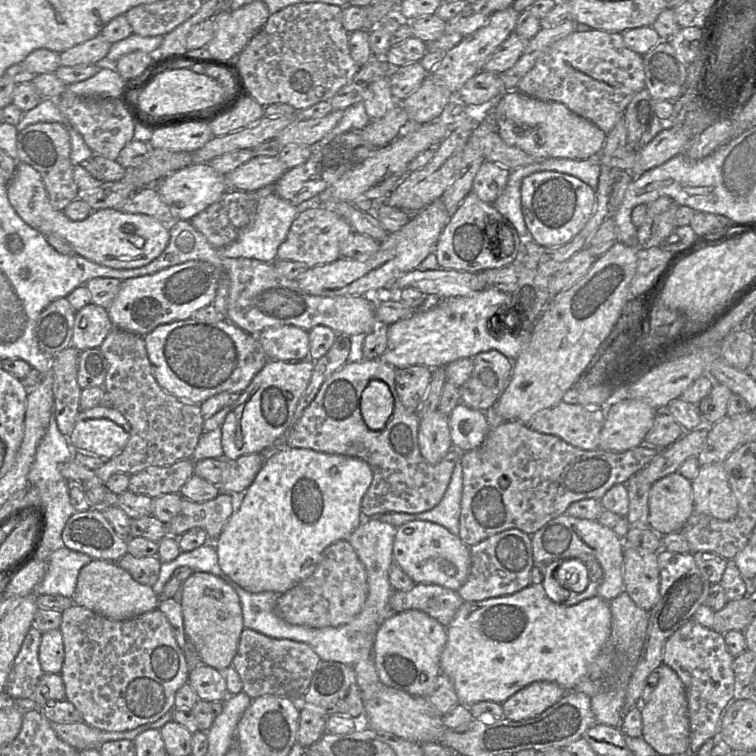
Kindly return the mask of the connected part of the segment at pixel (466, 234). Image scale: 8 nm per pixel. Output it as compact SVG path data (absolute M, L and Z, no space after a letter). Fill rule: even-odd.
M471 190L442 229L434 252L437 262L442 269L478 273L486 269L511 265L514 262L514 258L517 258L518 242L521 241L514 225L507 218L503 217L492 204L482 201ZM491 220L497 220L512 229L510 231L514 239L514 250L511 255L505 258L492 255L491 253L491 246L487 242L487 225Z

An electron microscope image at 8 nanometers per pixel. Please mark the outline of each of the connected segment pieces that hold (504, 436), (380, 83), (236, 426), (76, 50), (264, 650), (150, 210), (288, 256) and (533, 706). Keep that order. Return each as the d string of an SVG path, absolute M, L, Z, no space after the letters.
M503 421L491 427L480 446L460 454L463 492L459 523L459 538L468 547L508 529L519 529L533 535L550 520L565 514L567 508L582 499L601 500L616 484L625 484L659 453L660 449L641 444L624 452L602 449L582 450L561 438L539 433L519 421Z
M379 77L370 83L364 93L363 104L371 121L383 117L399 104L392 95L389 77Z
M307 358L299 362L269 360L255 375L249 386L237 394L221 426L223 459L233 461L253 453L278 450L283 434L293 426L297 404L308 387L314 362Z
M99 33L96 37L60 53L60 66L104 64L111 44Z
M244 628L231 665L241 678L242 691L252 700L266 694L273 694L300 702L319 662L318 655L305 643L273 639L252 629Z
M156 188L139 190L120 206L120 210L125 213L154 217L166 226L172 226L178 221L163 202Z
M311 203L300 208L285 241L278 248L277 259L301 262L309 268L334 262L341 257L341 246L352 232L351 226L335 212Z
M533 682L502 703L503 717L512 721L537 717L562 699L566 692L555 682Z

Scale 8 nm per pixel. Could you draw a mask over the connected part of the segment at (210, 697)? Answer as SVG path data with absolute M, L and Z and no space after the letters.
M200 664L189 672L188 683L200 700L224 702L228 697L223 672L206 664Z

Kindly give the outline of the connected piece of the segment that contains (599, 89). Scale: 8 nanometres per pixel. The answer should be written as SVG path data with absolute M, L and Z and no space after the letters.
M589 29L587 31L574 31L568 36L557 40L546 52L536 61L533 68L519 80L516 90L530 97L543 100L560 102L567 106L575 114L586 118L598 126L605 134L608 134L615 126L618 119L623 116L624 111L632 98L643 88L646 87L643 55L640 55L629 49L624 43L623 36L619 32L608 32L604 30Z

